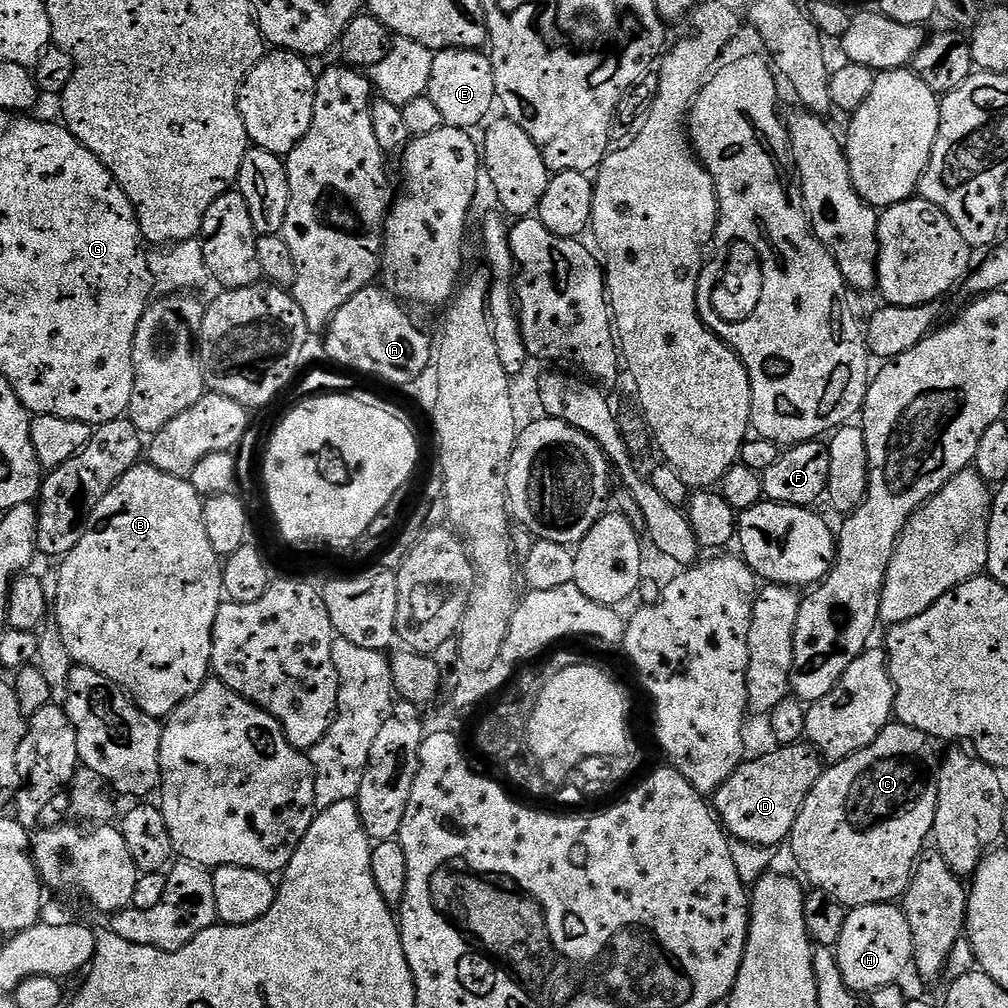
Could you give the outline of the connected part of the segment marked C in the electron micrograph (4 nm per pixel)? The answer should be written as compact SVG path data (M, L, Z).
M899 722L888 724L870 746L858 750L850 758L835 761L820 773L814 790L800 807L792 827L792 856L804 871L803 879L813 889L834 894L838 902L851 910L871 904L899 901L908 891L916 862L929 843L934 814L938 810L940 761L932 749L933 741L924 732Z

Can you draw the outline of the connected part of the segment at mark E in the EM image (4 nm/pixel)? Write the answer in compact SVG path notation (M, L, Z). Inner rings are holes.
M474 48L439 49L434 55L428 97L434 106L438 106L447 127L472 130L475 124L483 125L489 119L488 111L492 104L494 108L497 103L491 59L483 51Z

